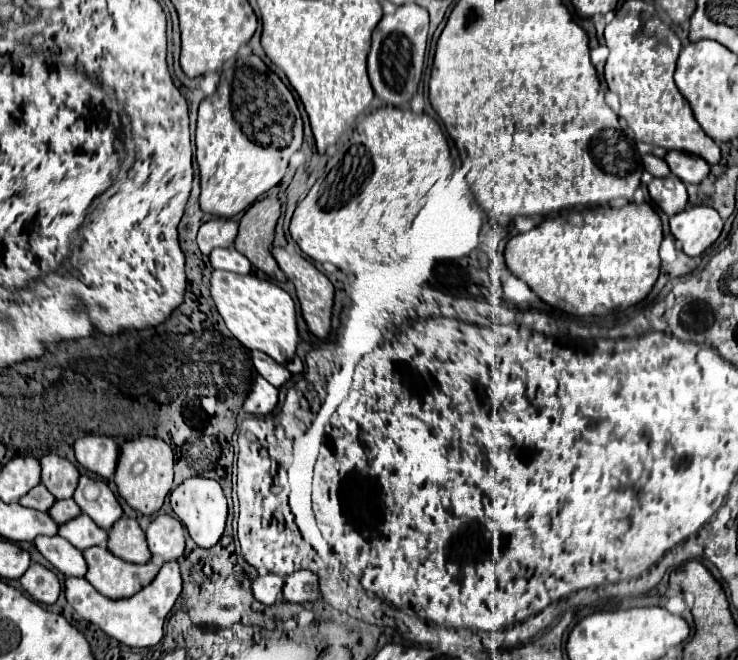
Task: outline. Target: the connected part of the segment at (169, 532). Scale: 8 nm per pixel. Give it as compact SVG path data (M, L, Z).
M170 514L152 518L152 524L146 530L146 540L158 562L178 560L186 552L186 530L182 522Z

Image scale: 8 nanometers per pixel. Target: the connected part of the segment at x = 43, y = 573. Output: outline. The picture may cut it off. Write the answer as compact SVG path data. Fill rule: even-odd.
M36 562L26 570L26 574L20 578L20 582L28 590L28 594L36 602L42 602L42 604L54 604L62 592L58 576L52 570L44 568L42 564L36 564Z

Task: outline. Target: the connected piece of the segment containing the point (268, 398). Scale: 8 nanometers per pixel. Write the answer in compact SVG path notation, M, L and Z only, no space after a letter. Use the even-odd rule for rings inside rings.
M258 376L250 396L244 402L244 412L256 414L256 416L266 416L266 414L274 412L276 404L278 404L278 388L274 388L268 380Z

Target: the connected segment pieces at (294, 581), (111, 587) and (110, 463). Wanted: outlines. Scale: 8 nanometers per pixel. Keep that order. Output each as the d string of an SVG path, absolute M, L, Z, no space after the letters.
M298 570L298 574L290 574L284 584L284 598L288 602L316 602L322 598L318 590L318 576L310 570Z
M88 548L84 552L88 562L86 580L104 596L110 598L126 598L134 596L142 590L154 576L160 566L154 562L148 564L130 564L118 556L114 556L108 548Z
M86 434L74 442L76 460L90 472L112 478L120 458L120 444L110 436Z

